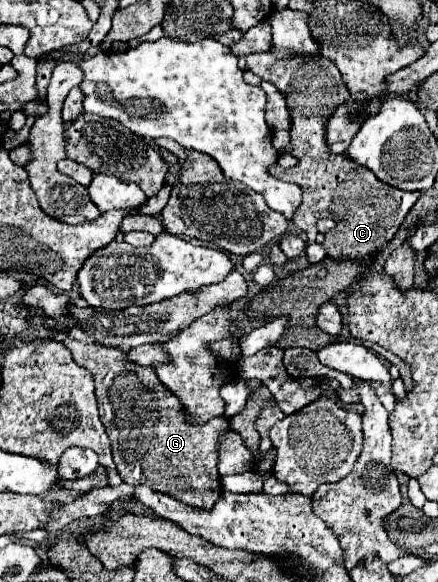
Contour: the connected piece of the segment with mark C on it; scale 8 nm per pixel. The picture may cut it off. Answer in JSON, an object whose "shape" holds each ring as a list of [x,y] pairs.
{"shape":[[[259,52],[245,56],[245,70],[251,70],[261,80],[275,84],[283,96],[287,96],[287,106],[291,108],[291,140],[283,148],[283,154],[295,156],[297,166],[287,170],[281,166],[271,166],[269,174],[279,180],[299,184],[303,192],[303,206],[307,202],[309,208],[317,208],[323,216],[335,220],[335,228],[325,234],[323,242],[329,258],[339,262],[355,260],[357,264],[369,268],[375,262],[375,256],[389,246],[421,194],[387,186],[381,180],[375,180],[375,174],[353,160],[329,154],[325,144],[327,120],[335,106],[349,100],[347,86],[343,84],[339,70],[329,60],[323,60],[319,54],[275,60],[271,52]]]}

